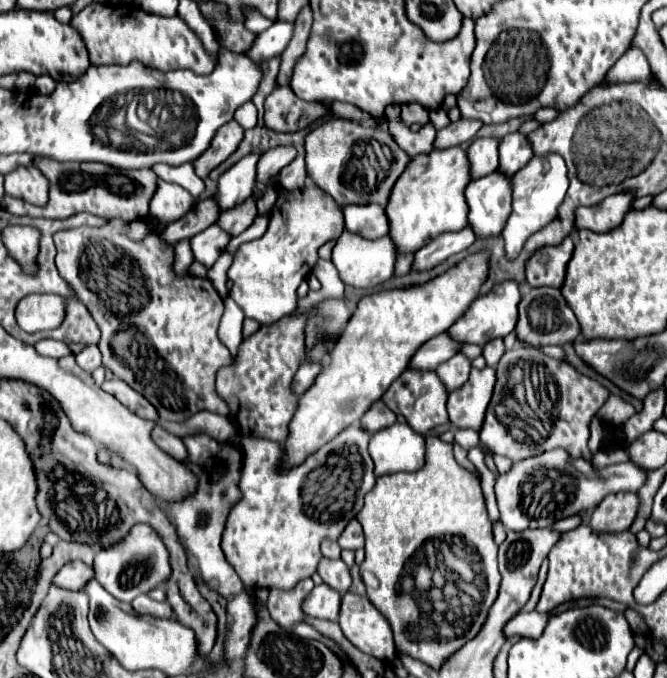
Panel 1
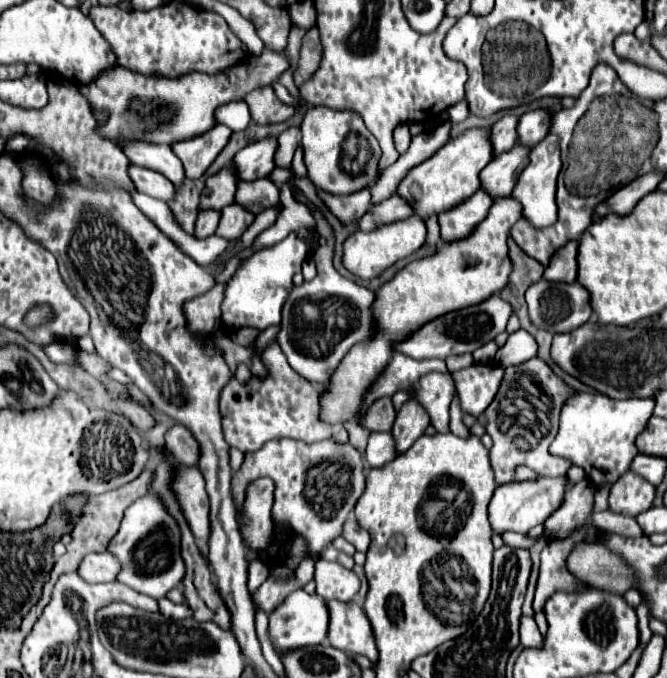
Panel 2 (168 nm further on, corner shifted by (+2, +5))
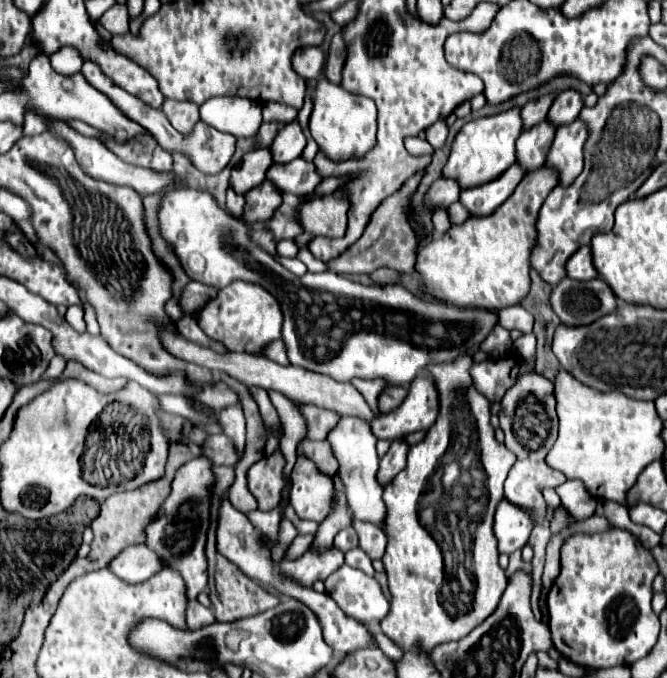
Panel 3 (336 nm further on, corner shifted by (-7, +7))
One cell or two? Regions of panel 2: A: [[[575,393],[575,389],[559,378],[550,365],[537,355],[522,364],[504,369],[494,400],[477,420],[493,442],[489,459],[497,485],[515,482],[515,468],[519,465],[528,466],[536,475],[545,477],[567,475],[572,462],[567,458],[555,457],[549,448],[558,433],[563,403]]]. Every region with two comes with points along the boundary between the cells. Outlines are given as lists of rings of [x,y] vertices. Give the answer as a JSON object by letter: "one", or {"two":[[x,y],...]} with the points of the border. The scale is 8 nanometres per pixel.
{"A":"one"}

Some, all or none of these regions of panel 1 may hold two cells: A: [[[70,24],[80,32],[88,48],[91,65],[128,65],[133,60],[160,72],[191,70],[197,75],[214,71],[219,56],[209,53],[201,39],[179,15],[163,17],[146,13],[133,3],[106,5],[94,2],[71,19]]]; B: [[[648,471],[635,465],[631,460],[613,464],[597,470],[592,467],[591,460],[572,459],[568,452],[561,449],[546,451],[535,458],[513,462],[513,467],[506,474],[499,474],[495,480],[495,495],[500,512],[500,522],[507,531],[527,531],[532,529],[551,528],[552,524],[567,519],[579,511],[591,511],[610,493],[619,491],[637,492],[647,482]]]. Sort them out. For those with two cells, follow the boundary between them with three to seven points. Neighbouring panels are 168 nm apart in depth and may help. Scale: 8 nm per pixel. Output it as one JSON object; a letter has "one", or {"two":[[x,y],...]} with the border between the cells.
{"A":"one","B":"one"}

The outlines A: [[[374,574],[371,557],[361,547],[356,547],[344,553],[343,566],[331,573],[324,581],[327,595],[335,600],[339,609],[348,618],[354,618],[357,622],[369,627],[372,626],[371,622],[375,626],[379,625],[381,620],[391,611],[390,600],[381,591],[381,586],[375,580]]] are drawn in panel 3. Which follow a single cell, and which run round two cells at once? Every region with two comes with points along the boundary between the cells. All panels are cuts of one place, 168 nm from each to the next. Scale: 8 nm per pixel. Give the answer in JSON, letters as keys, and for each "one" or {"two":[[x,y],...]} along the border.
{"A":{"two":[[344,563],[346,562],[373,577]]}}

